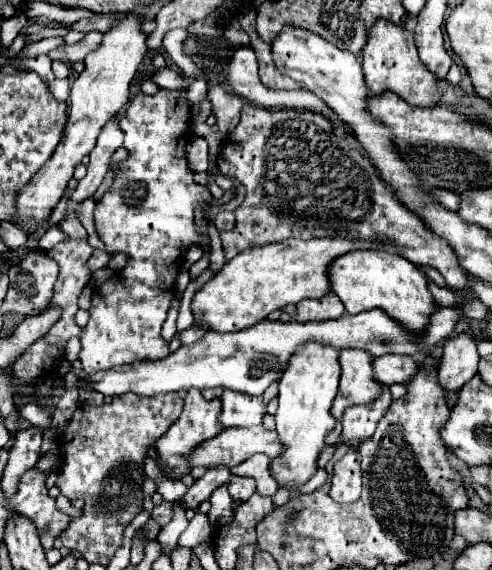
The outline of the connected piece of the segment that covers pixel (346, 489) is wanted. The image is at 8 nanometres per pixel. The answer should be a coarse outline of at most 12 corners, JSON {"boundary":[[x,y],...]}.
{"boundary":[[357,451],[335,463],[331,497],[353,503],[361,495]]}

